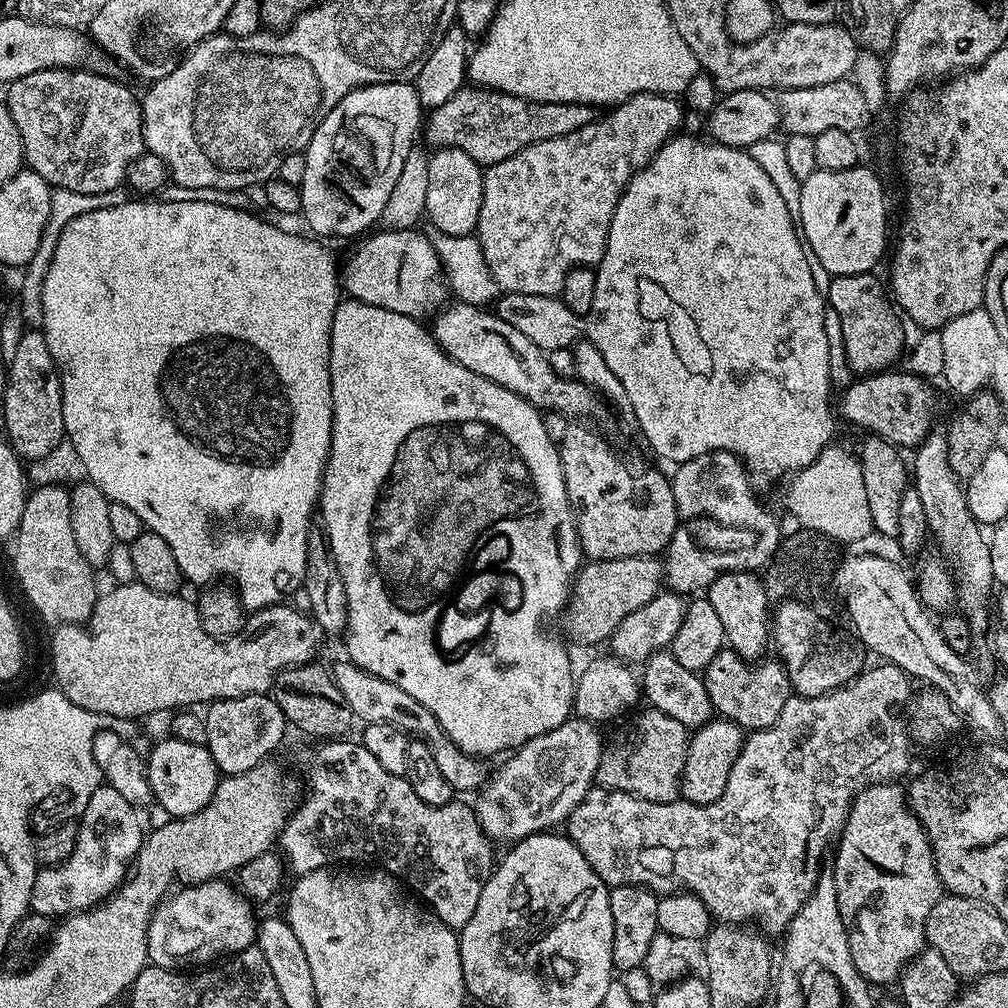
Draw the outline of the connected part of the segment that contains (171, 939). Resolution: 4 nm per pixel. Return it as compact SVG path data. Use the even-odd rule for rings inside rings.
M224 878L181 887L173 891L159 906L148 923L148 958L155 967L188 970L193 966L208 966L221 958L253 947L256 943L258 916L252 913L253 901L239 887L228 885Z

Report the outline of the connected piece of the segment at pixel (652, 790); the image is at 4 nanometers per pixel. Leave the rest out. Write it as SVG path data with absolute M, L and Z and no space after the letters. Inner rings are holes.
M654 707L648 712L640 712L628 724L628 737L604 744L604 753L600 756L600 765L596 771L595 783L601 788L612 788L615 792L625 792L650 802L671 804L680 796L680 775L684 772L684 763L688 753L689 729L682 726L682 722L674 722L670 714L662 714Z

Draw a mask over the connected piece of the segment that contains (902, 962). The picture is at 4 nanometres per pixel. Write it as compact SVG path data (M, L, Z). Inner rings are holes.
M896 782L875 783L869 788L861 787L852 797L844 830L834 848L836 865L830 868L834 886L838 890L838 910L850 942L850 958L854 966L858 966L858 974L862 974L862 978L872 986L888 984L891 980L893 983L908 962L924 951L924 923L942 895L928 836L908 806L905 789L899 788L901 785Z

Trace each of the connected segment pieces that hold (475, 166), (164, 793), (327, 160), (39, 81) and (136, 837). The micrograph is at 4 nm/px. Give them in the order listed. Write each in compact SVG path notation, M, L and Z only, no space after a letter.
M436 148L428 157L430 183L426 194L426 220L444 234L470 236L482 210L485 169L470 154L457 148Z
M175 738L167 739L162 741L161 744L154 745L152 753L147 753L146 756L148 781L152 787L152 799L157 805L160 803L168 811L167 815L172 818L198 814L198 810L202 810L210 802L218 783L218 769L214 758L203 744L182 742Z
M415 83L371 84L346 94L322 118L304 152L306 174L298 186L300 212L311 231L320 238L367 233L386 210L394 182L402 174L402 162L421 128L422 107Z
M47 68L26 74L7 85L6 103L22 134L24 162L53 188L65 188L78 194L101 196L117 191L127 181L128 167L146 151L144 127L140 113L141 101L124 84L75 68Z
M101 783L100 788L94 790L94 794L90 794L90 802L82 806L81 812L84 813L81 814L80 820L78 819L76 845L70 858L55 866L41 867L36 873L31 907L41 916L63 918L72 915L73 912L84 912L87 908L94 908L108 899L127 876L128 866L144 842L146 828L140 825L141 813L109 784Z

